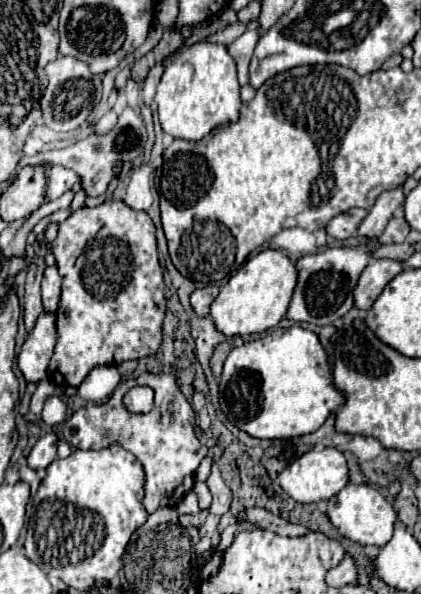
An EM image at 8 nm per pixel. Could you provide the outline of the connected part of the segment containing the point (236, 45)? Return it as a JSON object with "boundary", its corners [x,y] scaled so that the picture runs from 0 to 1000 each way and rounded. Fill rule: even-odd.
{"boundary":[[[584,51],[570,64],[561,64],[542,77],[542,88],[546,88],[546,94],[556,98],[556,104],[565,111],[565,138],[575,145],[589,141],[589,108],[594,108],[594,98],[599,98],[599,88],[608,81],[613,64],[618,64],[613,51]]]}

